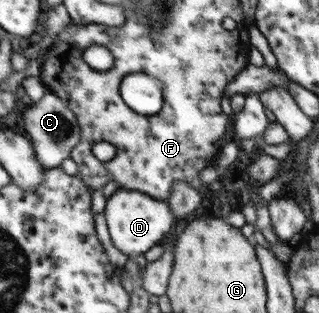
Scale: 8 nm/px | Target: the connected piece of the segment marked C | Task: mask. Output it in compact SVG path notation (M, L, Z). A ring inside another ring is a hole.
M46 88L44 96L38 102L32 102L24 111L26 133L30 135L37 161L44 169L56 168L72 157L73 149L81 141L80 123L77 115L70 107L58 98L51 90Z

